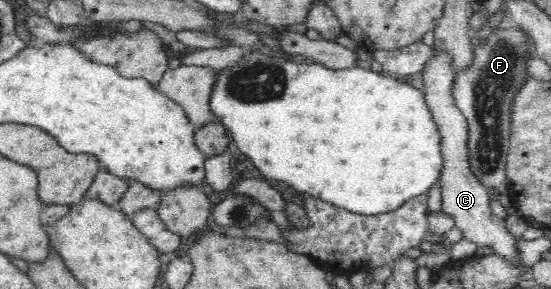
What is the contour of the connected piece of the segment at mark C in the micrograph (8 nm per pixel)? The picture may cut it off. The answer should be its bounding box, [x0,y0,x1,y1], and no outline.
[419,49,518,262]

